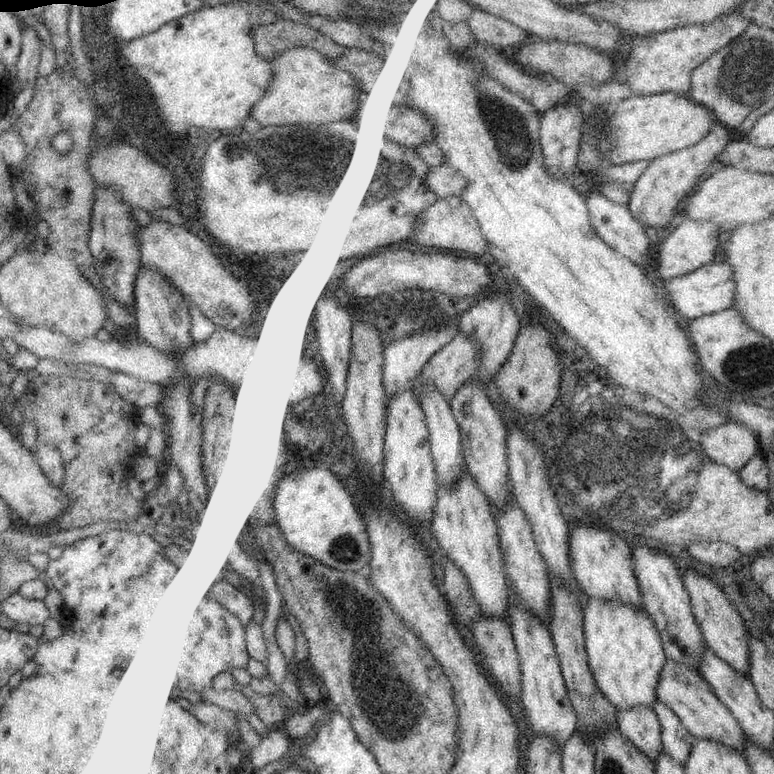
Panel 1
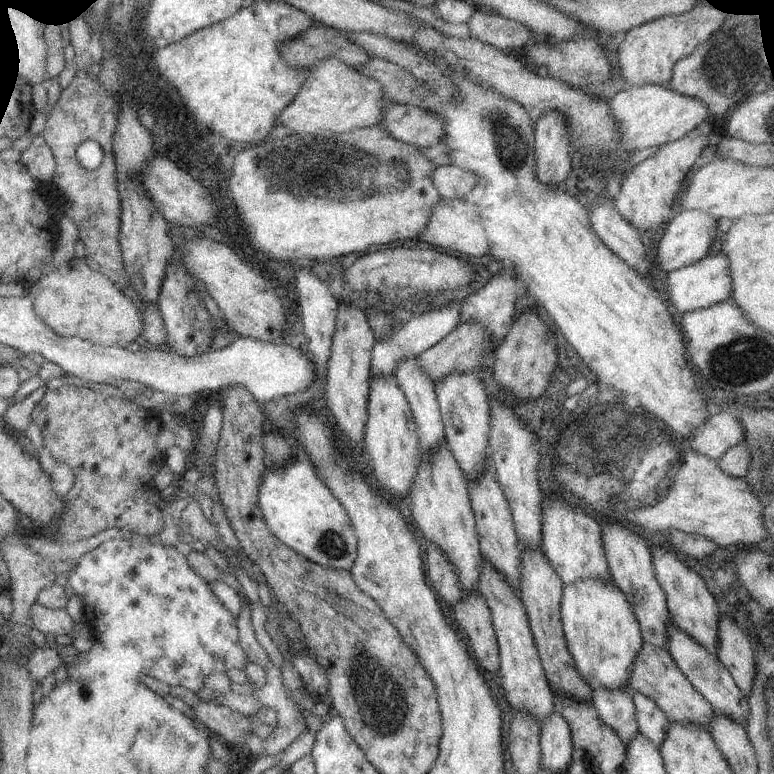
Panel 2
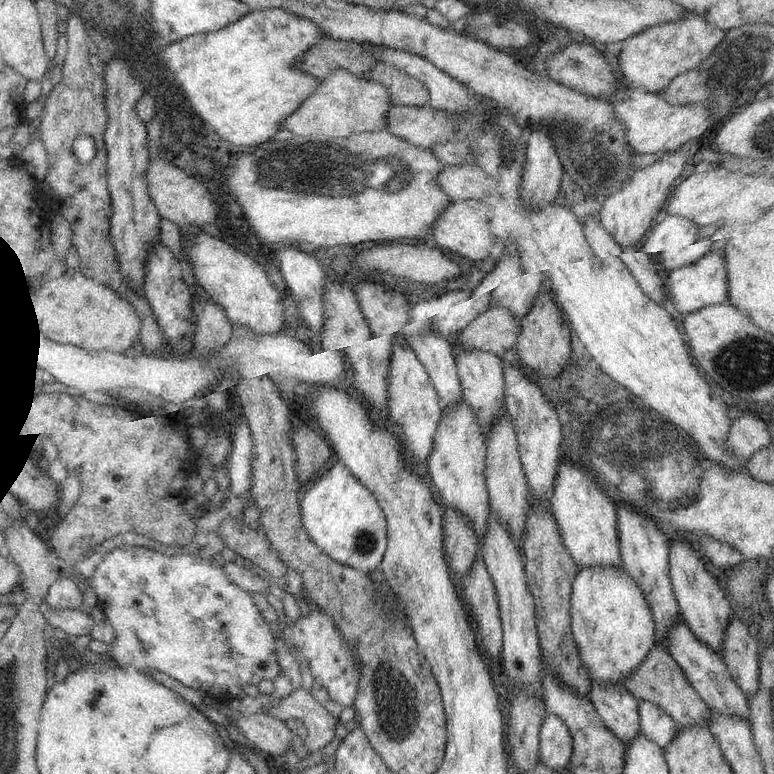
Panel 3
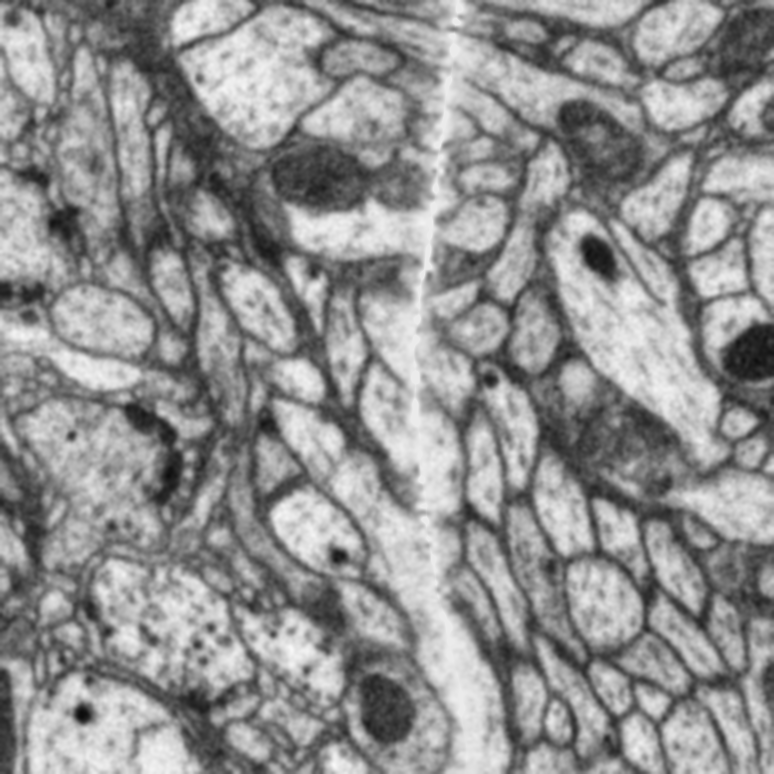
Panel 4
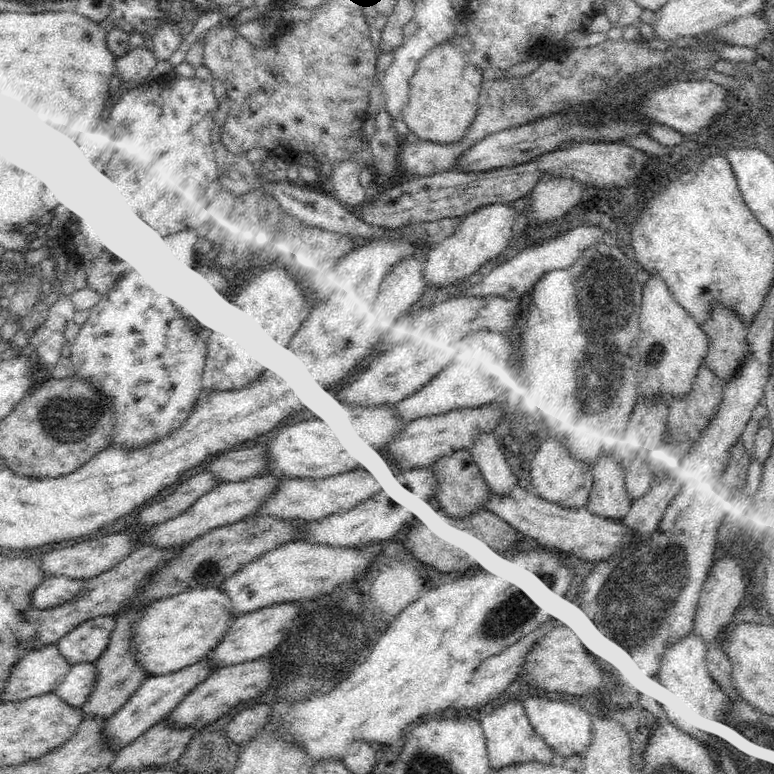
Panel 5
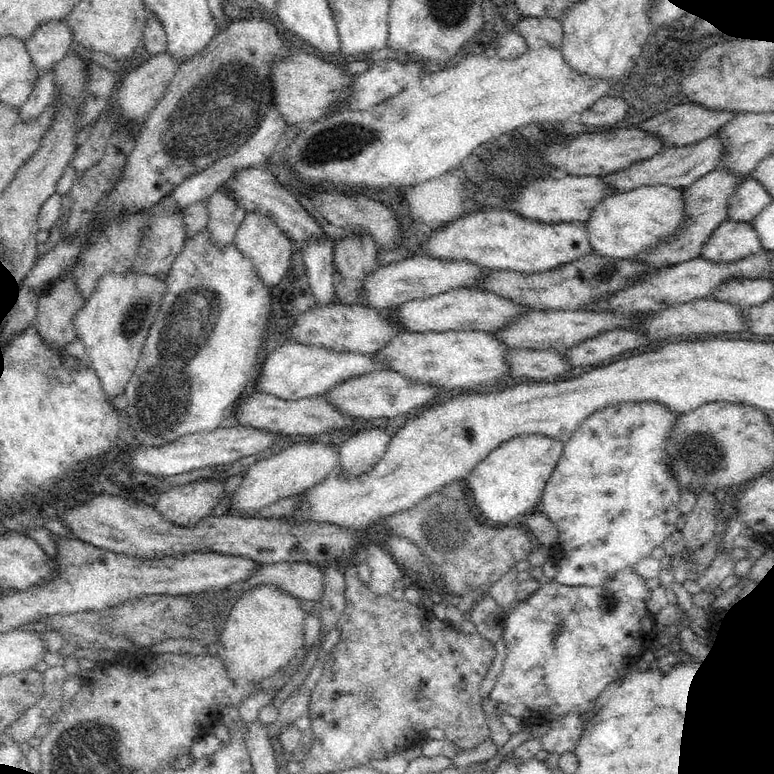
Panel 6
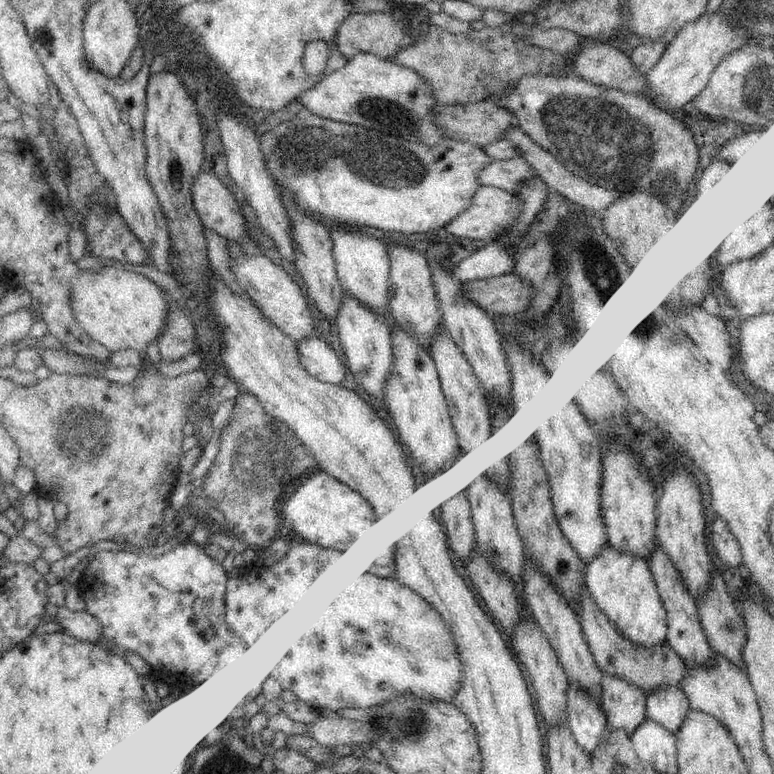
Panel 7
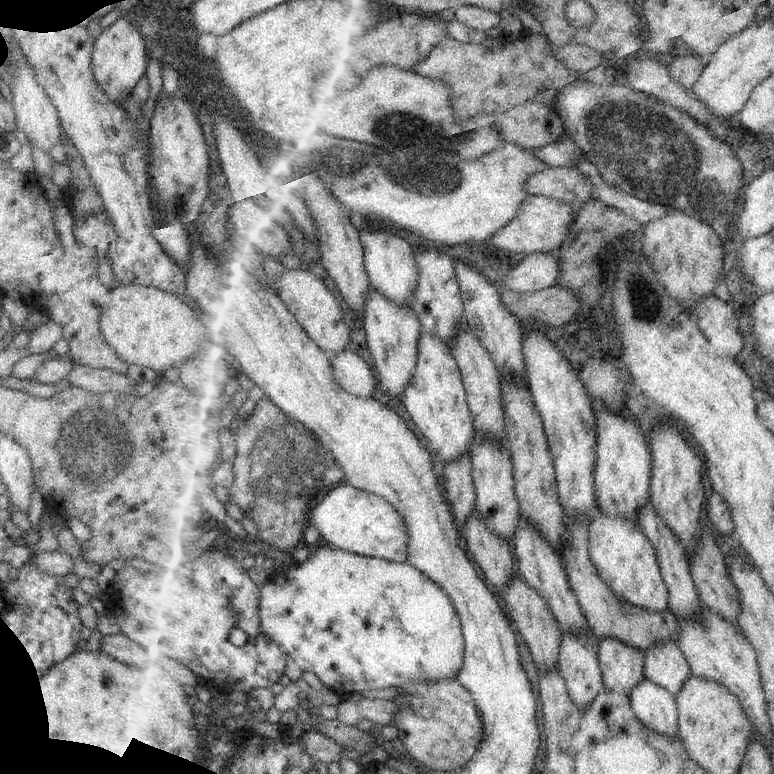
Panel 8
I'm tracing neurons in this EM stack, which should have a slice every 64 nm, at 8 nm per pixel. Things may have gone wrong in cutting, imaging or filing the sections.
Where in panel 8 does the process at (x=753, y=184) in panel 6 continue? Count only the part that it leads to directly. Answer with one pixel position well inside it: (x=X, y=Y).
(x=665, y=666)

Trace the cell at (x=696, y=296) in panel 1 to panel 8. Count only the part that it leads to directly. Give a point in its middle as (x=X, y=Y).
(x=773, y=263)

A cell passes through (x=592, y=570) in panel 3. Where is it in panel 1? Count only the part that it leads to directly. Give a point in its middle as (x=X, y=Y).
(x=624, y=653)

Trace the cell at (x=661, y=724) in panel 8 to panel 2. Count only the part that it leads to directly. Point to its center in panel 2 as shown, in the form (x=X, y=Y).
(x=645, y=767)

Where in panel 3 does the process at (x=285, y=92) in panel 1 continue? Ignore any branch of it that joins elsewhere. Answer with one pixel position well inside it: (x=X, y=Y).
(x=344, y=106)

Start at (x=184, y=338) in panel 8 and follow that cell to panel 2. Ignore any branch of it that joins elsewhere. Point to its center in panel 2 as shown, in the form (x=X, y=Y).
(x=75, y=301)

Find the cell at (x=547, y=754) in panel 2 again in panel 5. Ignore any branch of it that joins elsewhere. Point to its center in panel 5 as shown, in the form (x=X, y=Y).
(x=54, y=592)

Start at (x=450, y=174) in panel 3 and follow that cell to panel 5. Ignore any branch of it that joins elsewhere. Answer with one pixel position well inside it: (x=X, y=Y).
(x=606, y=500)

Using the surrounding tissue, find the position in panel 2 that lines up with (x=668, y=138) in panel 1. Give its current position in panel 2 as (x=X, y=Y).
(x=653, y=132)

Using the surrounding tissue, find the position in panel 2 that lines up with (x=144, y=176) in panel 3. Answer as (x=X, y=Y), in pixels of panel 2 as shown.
(x=153, y=180)

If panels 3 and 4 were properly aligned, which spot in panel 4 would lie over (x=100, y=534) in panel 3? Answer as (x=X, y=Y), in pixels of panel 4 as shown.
(x=87, y=542)

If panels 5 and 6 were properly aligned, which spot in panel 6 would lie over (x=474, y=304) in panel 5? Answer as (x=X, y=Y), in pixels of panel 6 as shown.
(x=292, y=424)

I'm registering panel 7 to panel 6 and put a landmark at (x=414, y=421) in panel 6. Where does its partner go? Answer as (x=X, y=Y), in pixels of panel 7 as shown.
(x=354, y=400)

